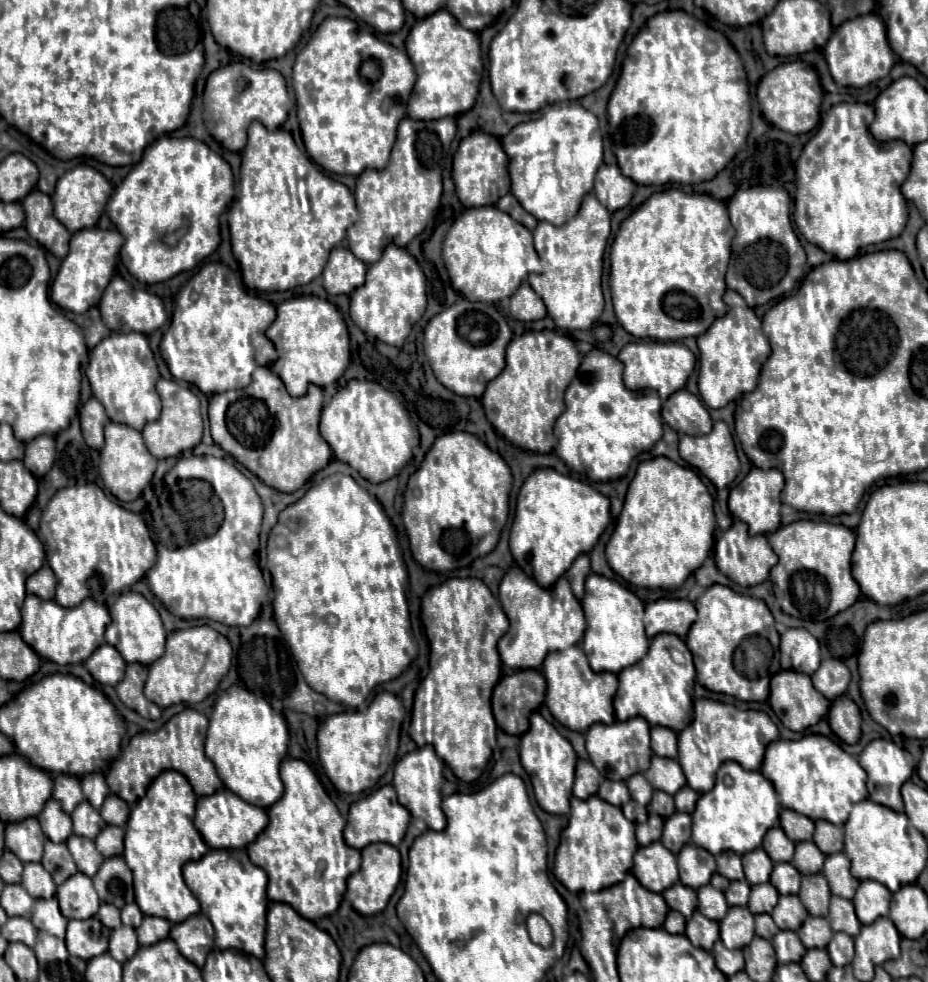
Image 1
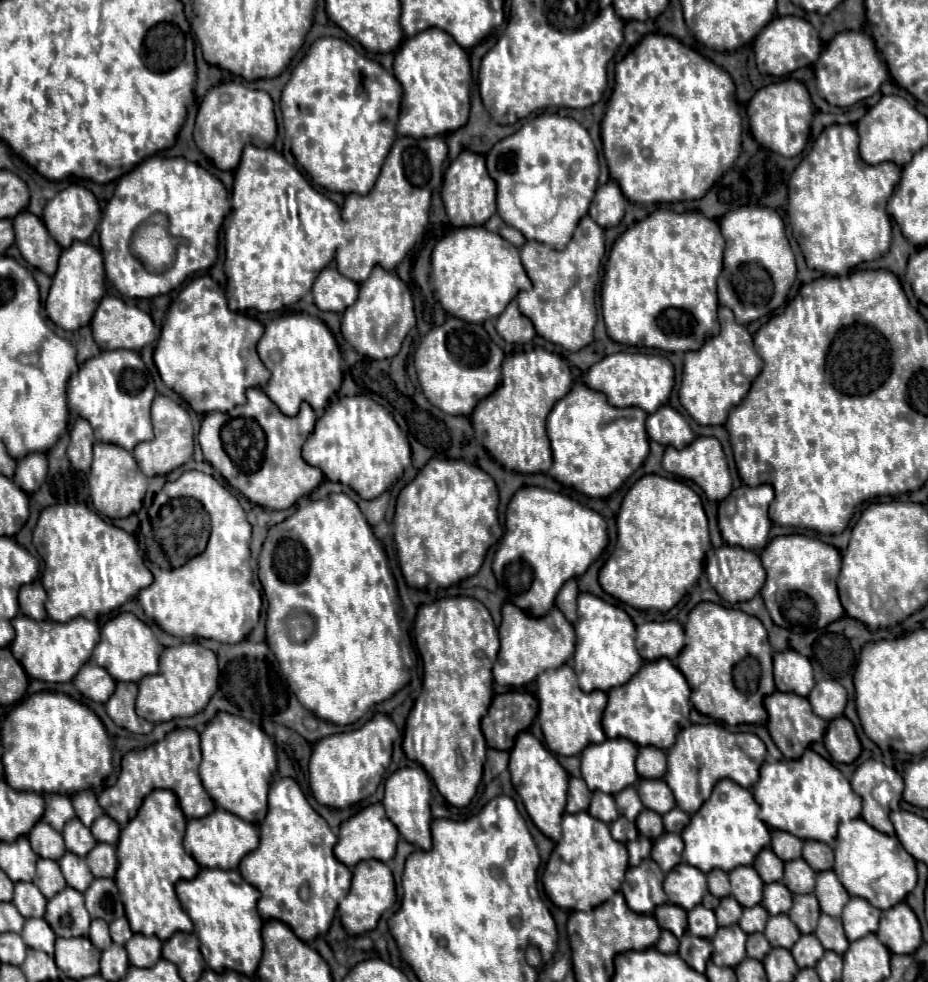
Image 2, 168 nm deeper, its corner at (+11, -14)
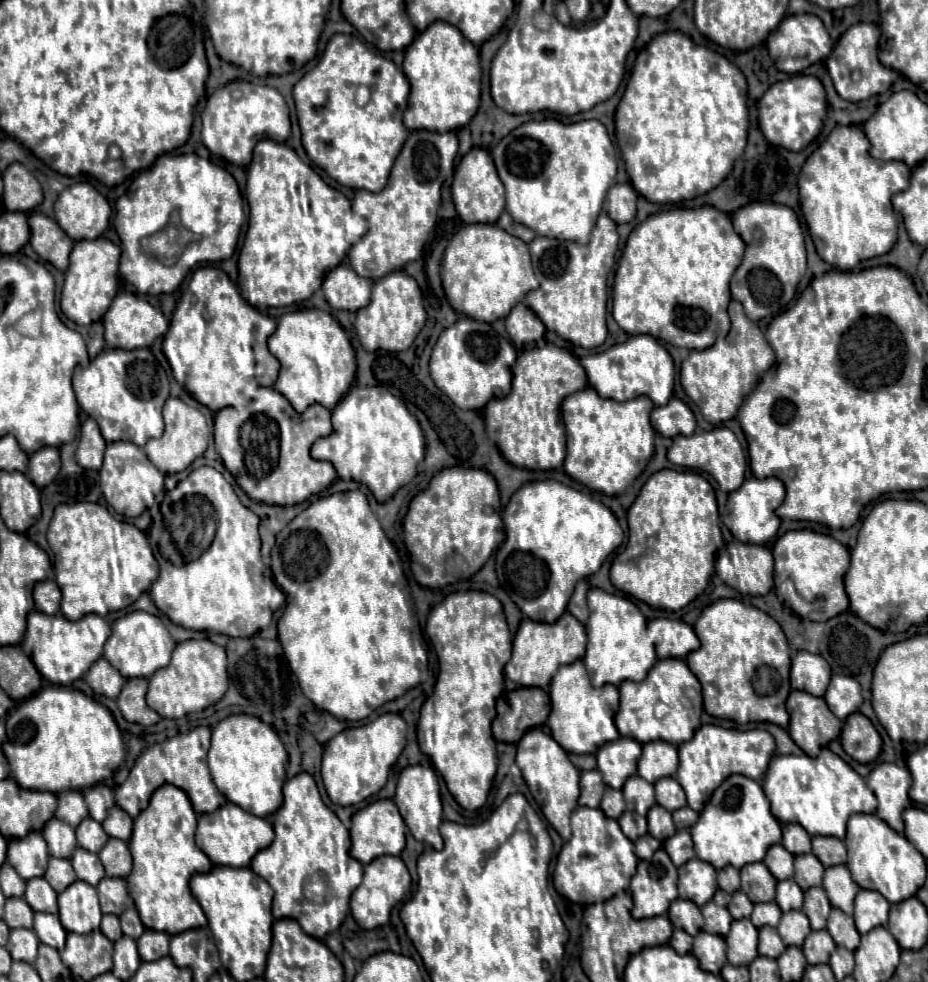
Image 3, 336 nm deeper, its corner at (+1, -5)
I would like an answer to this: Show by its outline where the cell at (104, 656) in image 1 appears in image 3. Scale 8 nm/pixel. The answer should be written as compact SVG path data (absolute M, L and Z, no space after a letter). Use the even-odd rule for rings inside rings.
M100 657L86 673L84 681L92 687L94 693L106 695L110 699L116 699L120 695L120 689L124 685L124 677L104 659Z

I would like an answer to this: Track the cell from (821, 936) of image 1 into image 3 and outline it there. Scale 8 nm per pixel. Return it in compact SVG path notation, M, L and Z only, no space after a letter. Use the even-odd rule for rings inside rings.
M812 931L802 945L802 951L804 951L810 965L828 963L834 949L836 949L836 943L828 935L828 931Z

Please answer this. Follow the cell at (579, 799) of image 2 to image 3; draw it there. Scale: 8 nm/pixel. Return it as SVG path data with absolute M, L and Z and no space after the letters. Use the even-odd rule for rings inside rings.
M582 771L580 777L580 799L578 805L586 805L586 807L598 807L602 793L604 793L604 781L600 779L600 773L594 771Z

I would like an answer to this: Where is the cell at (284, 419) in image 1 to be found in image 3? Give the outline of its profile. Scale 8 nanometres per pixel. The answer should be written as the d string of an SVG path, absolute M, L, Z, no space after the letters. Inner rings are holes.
M274 387L260 389L260 395L242 411L226 407L214 415L214 443L216 451L224 461L224 467L234 475L240 489L254 501L266 505L298 505L310 495L322 493L336 481L336 469L328 461L316 461L310 457L310 447L316 439L330 435L330 411L322 405L312 405L304 413L296 413L288 399Z

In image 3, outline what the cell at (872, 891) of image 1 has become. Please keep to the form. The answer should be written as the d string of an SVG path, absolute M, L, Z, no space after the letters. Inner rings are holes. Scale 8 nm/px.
M860 889L860 895L856 895L856 911L854 911L856 929L860 931L860 935L868 933L878 925L886 927L888 909L890 909L890 903L878 891Z

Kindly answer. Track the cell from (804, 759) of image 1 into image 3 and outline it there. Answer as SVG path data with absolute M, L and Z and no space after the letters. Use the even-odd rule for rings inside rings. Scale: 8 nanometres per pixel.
M828 747L818 757L774 755L762 783L770 811L780 823L798 823L808 835L830 835L844 839L846 821L856 813L874 813L878 803L864 779Z

